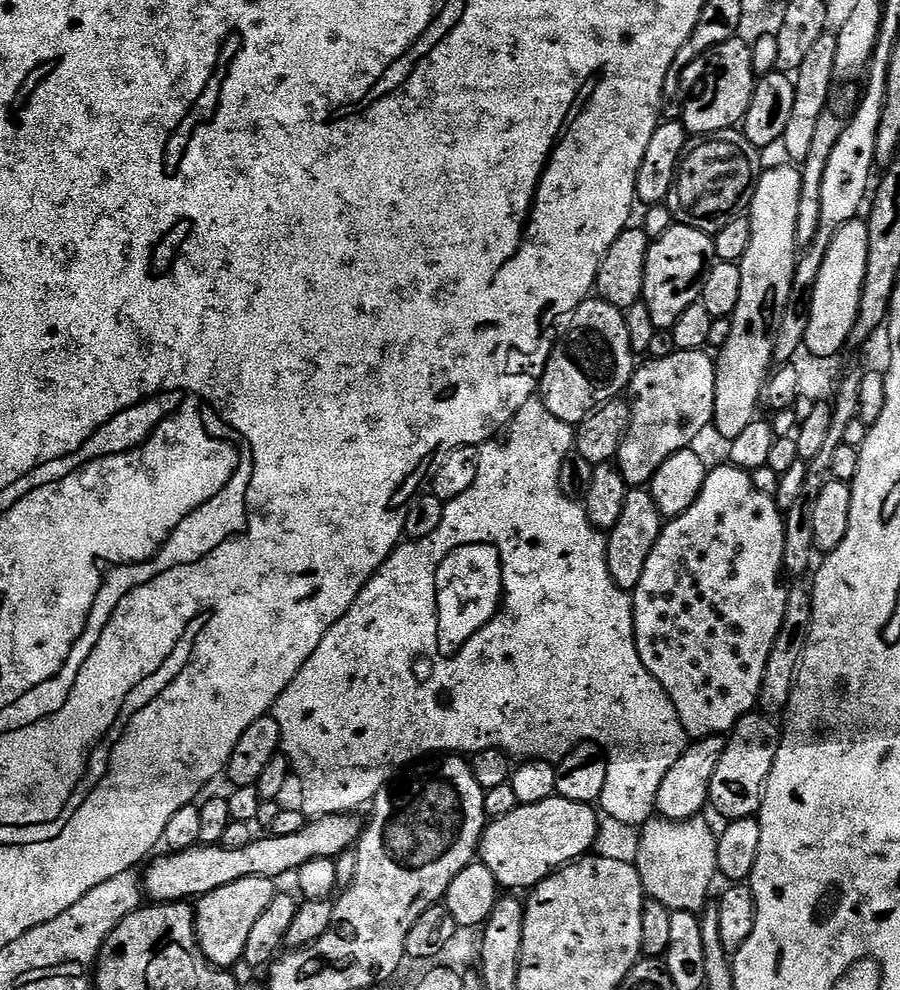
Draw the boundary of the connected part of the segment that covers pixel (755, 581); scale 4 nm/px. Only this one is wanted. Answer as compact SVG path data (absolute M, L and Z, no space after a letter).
M724 462L721 468L713 467L704 480L694 506L690 506L690 510L686 510L680 516L669 519L661 527L658 542L654 550L650 550L650 558L646 558L646 570L642 570L642 578L635 592L631 593L636 649L642 666L650 670L650 674L654 674L662 690L666 690L674 710L678 710L684 733L692 740L701 740L703 736L724 736L731 732L740 719L757 707L762 678L766 674L766 662L778 638L778 630L782 630L788 601L785 585L780 585L780 576L782 577L784 572L784 517L785 513L777 506L775 499L762 494L754 486L751 472L745 472L743 468L735 467L728 462Z

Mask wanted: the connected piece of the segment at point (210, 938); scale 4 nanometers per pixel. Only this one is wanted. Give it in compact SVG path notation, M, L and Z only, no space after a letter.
M264 876L238 878L238 882L230 882L195 901L196 940L210 964L216 965L217 968L232 970L235 969L236 963L239 965L243 961L246 937L250 935L254 921L262 915L262 910L270 906L277 891L276 880L268 880Z

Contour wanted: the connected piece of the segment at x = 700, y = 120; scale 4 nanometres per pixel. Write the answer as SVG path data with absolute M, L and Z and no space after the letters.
M733 38L706 50L682 74L680 91L684 100L682 123L689 134L711 134L736 128L743 121L756 89L756 76L752 69L752 50L747 40Z

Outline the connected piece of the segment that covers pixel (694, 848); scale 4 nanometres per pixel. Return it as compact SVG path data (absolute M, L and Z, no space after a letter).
M661 816L653 817L640 830L639 850L635 867L639 872L645 895L661 902L673 912L701 913L709 903L710 888L717 879L717 842L718 835L712 832L704 816L688 820L665 820Z

